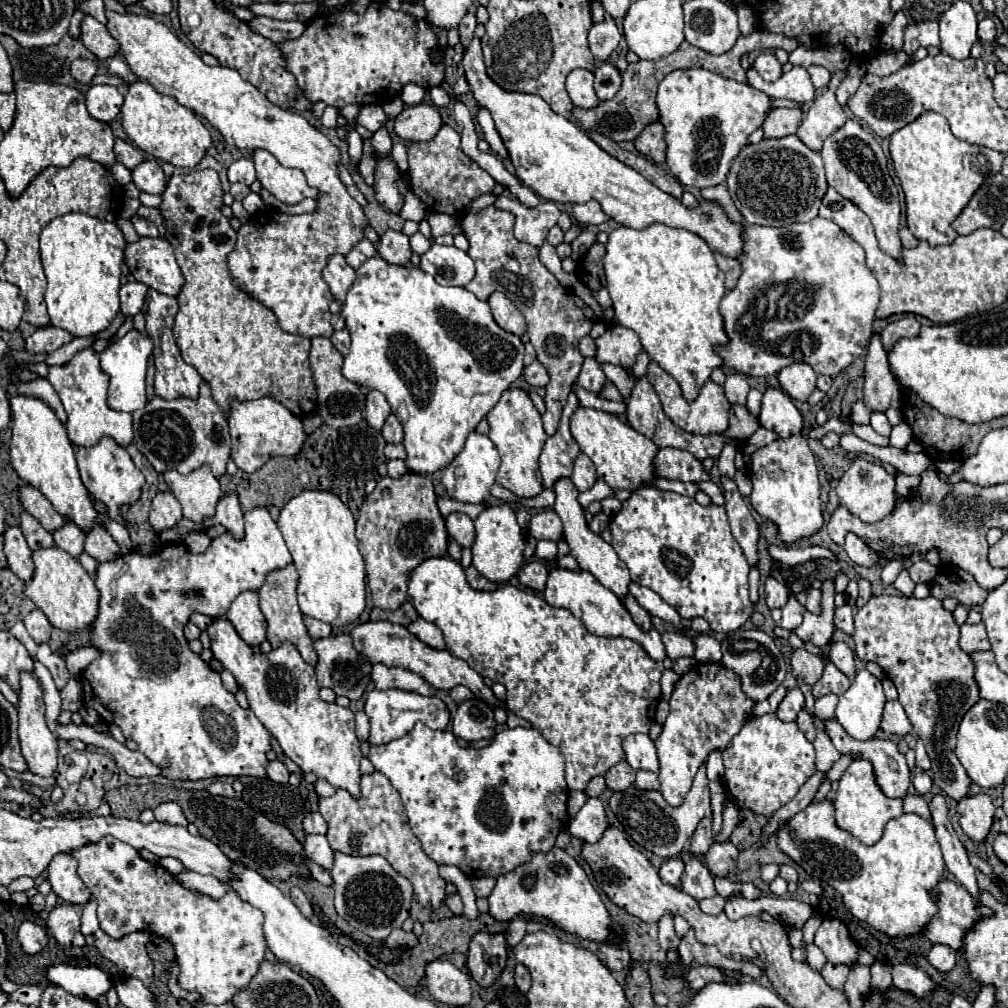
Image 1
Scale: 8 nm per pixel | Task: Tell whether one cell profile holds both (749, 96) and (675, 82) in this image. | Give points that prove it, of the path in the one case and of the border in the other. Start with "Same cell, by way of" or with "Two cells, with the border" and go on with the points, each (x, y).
Same cell, by way of (695, 108), (680, 82)

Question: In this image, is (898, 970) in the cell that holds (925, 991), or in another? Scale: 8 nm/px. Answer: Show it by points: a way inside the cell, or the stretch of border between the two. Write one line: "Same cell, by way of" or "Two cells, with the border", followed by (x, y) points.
Same cell, by way of (912, 976)

